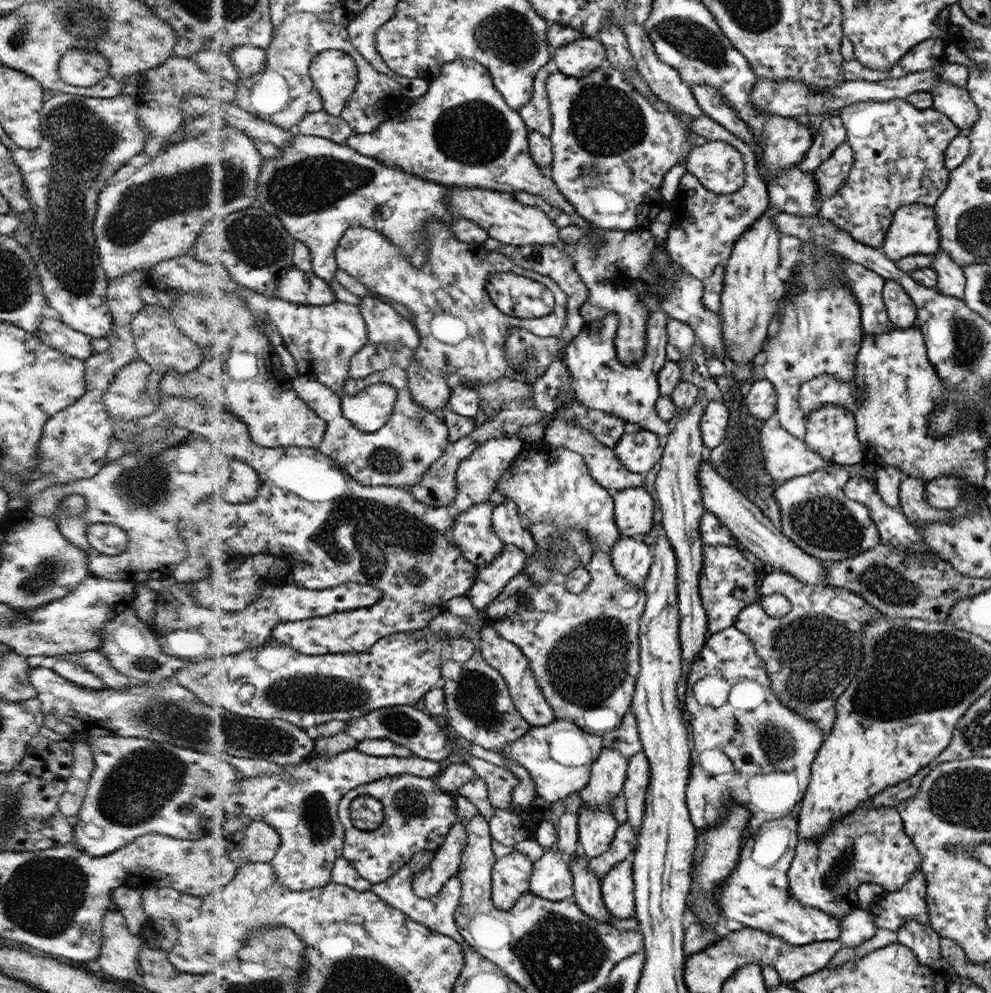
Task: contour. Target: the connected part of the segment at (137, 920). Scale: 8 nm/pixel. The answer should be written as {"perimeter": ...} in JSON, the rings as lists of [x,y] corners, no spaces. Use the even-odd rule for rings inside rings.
{"perimeter":[[[118,887],[112,892],[112,897],[113,908],[121,912],[126,926],[138,936],[144,922],[148,920],[142,906],[142,888]]]}

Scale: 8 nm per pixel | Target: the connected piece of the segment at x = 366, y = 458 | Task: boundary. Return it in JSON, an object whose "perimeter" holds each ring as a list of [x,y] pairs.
{"perimeter":[[[385,366],[382,372],[376,372],[371,376],[368,376],[364,380],[355,380],[354,377],[347,383],[347,394],[354,396],[358,394],[360,390],[364,390],[366,386],[376,383],[390,383],[394,387],[398,388],[399,399],[395,406],[395,413],[390,419],[390,422],[380,430],[374,433],[368,433],[365,430],[360,430],[359,427],[354,426],[352,420],[348,420],[344,416],[344,395],[340,391],[332,389],[331,386],[325,385],[322,382],[318,382],[315,379],[307,379],[300,377],[295,379],[295,389],[299,391],[300,397],[302,397],[312,409],[318,411],[320,417],[327,419],[328,430],[323,445],[318,448],[330,458],[336,459],[355,479],[358,479],[362,484],[366,486],[397,486],[400,488],[410,488],[414,485],[420,484],[420,481],[424,480],[424,475],[438,462],[451,444],[451,437],[449,432],[449,426],[446,419],[440,412],[434,412],[430,409],[426,409],[424,405],[420,405],[415,399],[415,395],[412,394],[410,386],[410,374],[408,370],[405,370],[400,366]]]}

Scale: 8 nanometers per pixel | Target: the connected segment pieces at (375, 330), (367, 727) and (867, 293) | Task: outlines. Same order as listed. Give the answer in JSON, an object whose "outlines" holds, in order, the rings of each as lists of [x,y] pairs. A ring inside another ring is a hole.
{"outlines":[[[[364,297],[361,307],[370,331],[370,344],[402,342],[416,350],[423,344],[415,324],[403,319],[392,304],[378,297]]],[[[404,705],[374,710],[366,716],[353,718],[347,733],[352,734],[352,738],[360,743],[366,740],[393,739],[394,742],[412,749],[418,757],[444,764],[453,750],[442,726],[423,706]]],[[[849,259],[840,262],[842,266],[844,281],[848,281],[851,290],[858,299],[860,311],[862,312],[863,333],[869,336],[887,333],[894,330],[894,324],[887,314],[886,304],[883,302],[883,286],[887,279],[876,271],[868,270]]]]}

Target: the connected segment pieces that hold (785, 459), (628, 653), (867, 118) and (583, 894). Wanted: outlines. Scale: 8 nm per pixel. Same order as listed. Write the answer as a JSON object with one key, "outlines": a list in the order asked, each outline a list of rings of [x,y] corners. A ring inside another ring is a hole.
{"outlines":[[[[775,416],[764,422],[758,448],[764,458],[766,473],[778,482],[815,473],[833,464],[792,435]]],[[[560,539],[558,542],[560,542],[560,545],[556,547],[556,541],[552,541],[552,546],[554,546],[552,554],[554,555],[552,555],[552,573],[550,574],[550,580],[548,580],[546,584],[542,584],[542,586],[535,586],[534,582],[530,580],[530,576],[522,569],[513,581],[503,589],[503,592],[486,606],[485,610],[488,612],[486,622],[491,628],[494,628],[494,631],[498,631],[504,639],[508,639],[508,642],[516,643],[516,646],[519,646],[520,650],[530,659],[531,669],[535,671],[540,690],[543,691],[543,695],[547,698],[547,701],[551,703],[552,709],[555,709],[555,719],[566,719],[575,722],[576,725],[588,731],[588,733],[602,737],[606,732],[612,732],[612,730],[616,730],[622,725],[624,716],[631,710],[632,696],[634,696],[634,688],[636,688],[636,676],[638,676],[638,672],[640,672],[639,622],[644,612],[646,602],[645,592],[644,589],[640,589],[640,587],[628,582],[618,573],[609,551],[595,551],[594,556],[587,566],[587,569],[591,571],[591,585],[580,594],[572,594],[566,587],[566,575],[578,567],[579,558],[578,555],[574,553],[574,547],[572,547],[566,539]]],[[[904,99],[858,102],[840,108],[838,115],[846,125],[855,162],[844,188],[820,202],[819,214],[858,242],[883,250],[884,237],[900,206],[935,206],[947,189],[951,178],[946,167],[947,148],[963,129],[943,111],[933,107],[922,110]]],[[[582,854],[572,861],[572,870],[575,873],[576,902],[588,916],[598,923],[610,923],[611,914],[604,906],[599,879],[588,866],[588,859]]]]}

